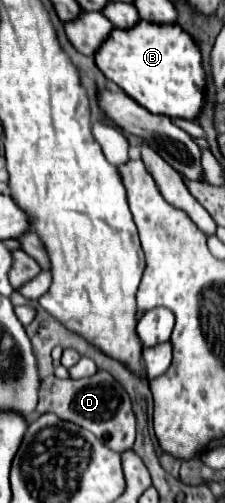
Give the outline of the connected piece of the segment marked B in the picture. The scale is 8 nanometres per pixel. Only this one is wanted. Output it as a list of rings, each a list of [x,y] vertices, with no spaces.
[[[140,21],[130,31],[114,31],[98,47],[98,69],[128,93],[138,105],[150,113],[168,115],[170,119],[194,119],[204,103],[204,69],[202,57],[192,37],[180,25],[158,25]]]

